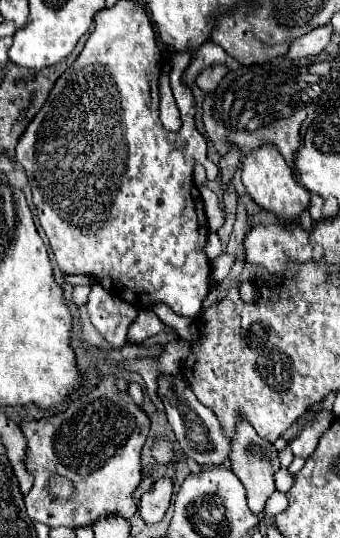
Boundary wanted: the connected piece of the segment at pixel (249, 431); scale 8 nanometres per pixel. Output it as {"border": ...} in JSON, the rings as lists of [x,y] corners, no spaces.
{"border":[[[239,421],[237,423],[237,433],[235,437],[231,439],[233,443],[233,451],[231,451],[231,469],[233,473],[239,477],[239,481],[243,483],[243,487],[247,489],[247,503],[249,503],[249,509],[255,513],[255,515],[261,515],[265,513],[265,503],[269,499],[269,495],[275,491],[275,481],[273,481],[273,475],[275,471],[281,469],[281,463],[279,463],[279,457],[277,457],[277,449],[261,439],[253,427],[247,425],[247,421]]]}

